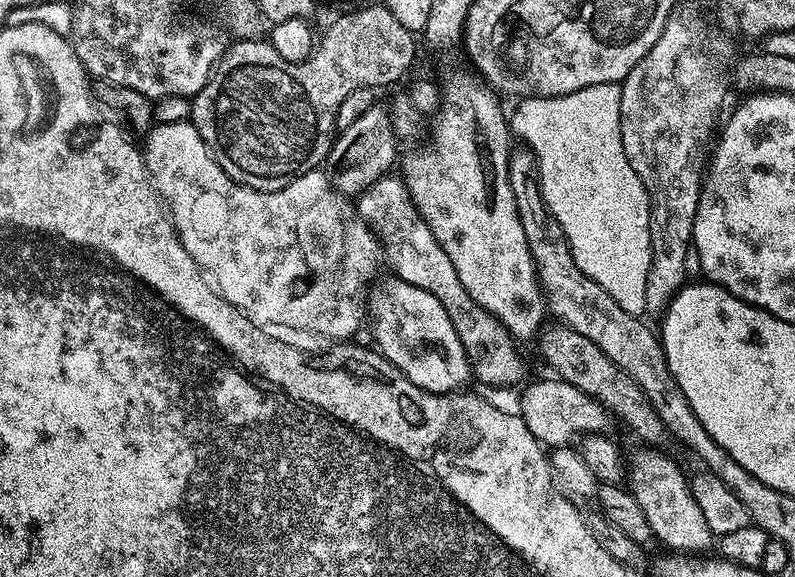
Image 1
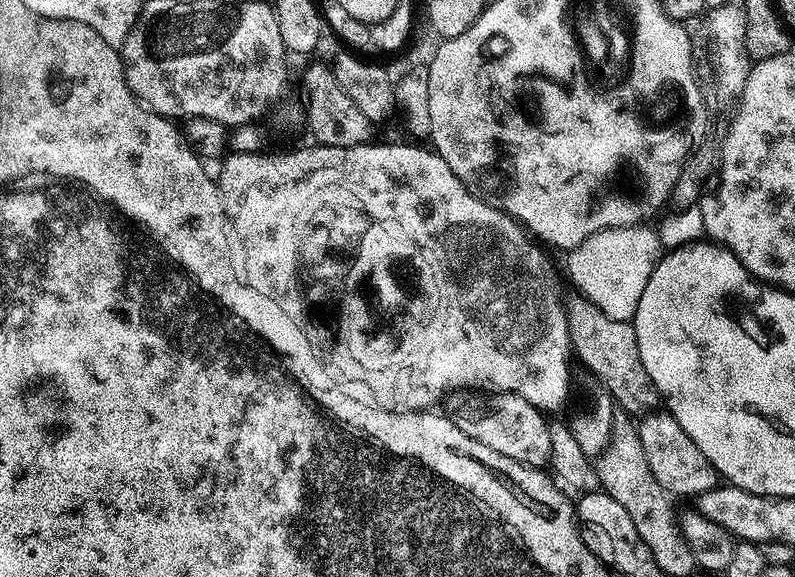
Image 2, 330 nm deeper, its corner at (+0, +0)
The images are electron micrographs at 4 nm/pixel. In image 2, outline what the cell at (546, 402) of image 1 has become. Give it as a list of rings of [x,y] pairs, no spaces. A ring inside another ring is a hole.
[[[658,410],[643,417],[638,426],[638,435],[642,450],[646,450],[646,458],[650,462],[654,478],[658,478],[659,484],[673,498],[695,498],[718,486],[718,473],[706,458],[706,454],[702,454],[702,450],[698,450],[694,442],[690,442],[686,430],[682,430],[682,426],[678,426],[678,422],[674,422],[674,418],[669,416],[667,411]]]

